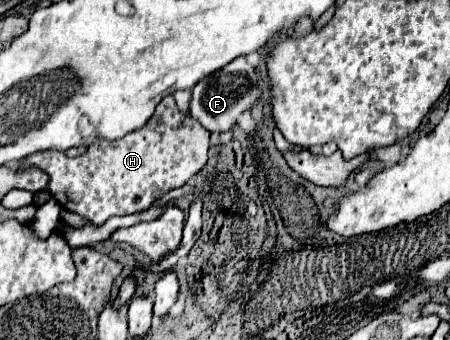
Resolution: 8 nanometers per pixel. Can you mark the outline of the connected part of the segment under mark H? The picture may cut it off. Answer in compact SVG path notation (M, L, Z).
M166 96L156 106L156 112L154 112L152 120L148 120L148 124L144 128L140 128L136 132L130 132L120 140L114 140L114 142L100 140L100 142L92 144L78 158L68 158L60 150L48 150L48 152L32 154L32 156L28 156L20 162L20 168L38 166L44 172L48 172L50 174L48 190L58 200L58 204L62 208L70 210L70 212L80 214L88 222L92 222L96 226L102 226L112 216L124 216L124 214L134 214L134 212L148 210L156 200L160 200L164 196L164 192L170 192L174 188L184 186L192 176L196 176L206 166L208 148L210 148L208 140L210 140L210 132L200 122L196 122L194 118L182 114L178 110L174 98Z

